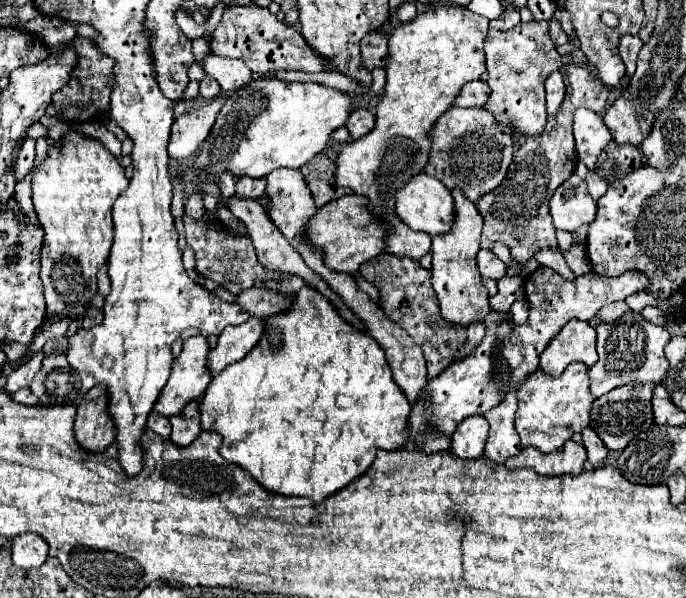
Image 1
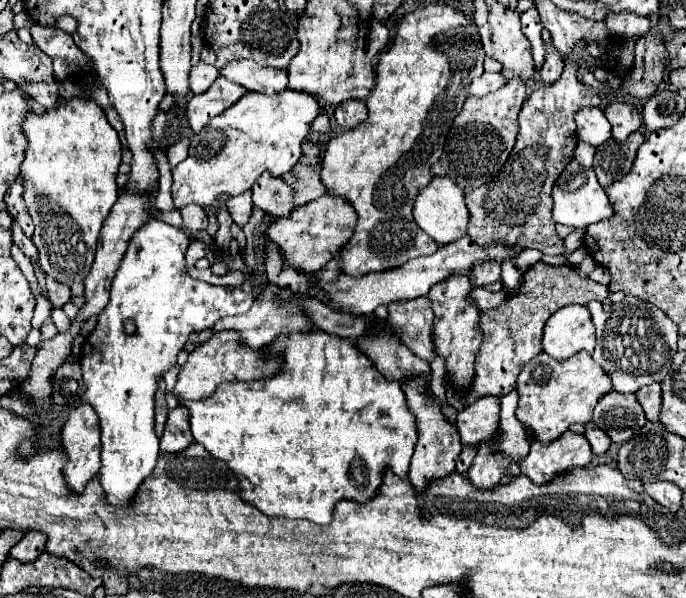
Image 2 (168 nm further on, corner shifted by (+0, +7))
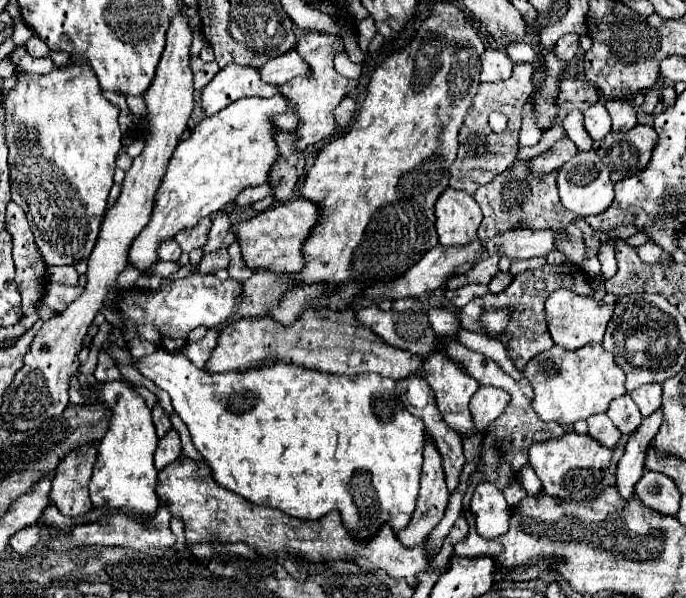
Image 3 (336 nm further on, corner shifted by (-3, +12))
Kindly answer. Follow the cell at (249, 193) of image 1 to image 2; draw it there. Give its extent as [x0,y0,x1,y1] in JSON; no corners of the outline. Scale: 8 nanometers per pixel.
[226,191,252,227]

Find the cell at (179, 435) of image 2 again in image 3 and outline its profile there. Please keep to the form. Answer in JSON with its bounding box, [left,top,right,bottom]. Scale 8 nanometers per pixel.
[155,430,181,470]

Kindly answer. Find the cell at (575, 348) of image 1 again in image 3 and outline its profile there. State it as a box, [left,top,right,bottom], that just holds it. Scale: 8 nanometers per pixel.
[545,288,615,350]

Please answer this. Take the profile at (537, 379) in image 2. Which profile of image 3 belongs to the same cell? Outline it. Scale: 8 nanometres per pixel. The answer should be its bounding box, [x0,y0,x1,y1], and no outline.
[523,344,627,424]

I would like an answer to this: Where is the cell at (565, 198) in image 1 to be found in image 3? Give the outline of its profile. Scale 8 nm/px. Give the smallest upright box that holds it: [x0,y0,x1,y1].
[557,150,613,218]

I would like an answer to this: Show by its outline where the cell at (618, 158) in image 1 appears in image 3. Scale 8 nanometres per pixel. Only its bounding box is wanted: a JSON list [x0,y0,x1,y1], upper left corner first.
[593,124,655,182]

